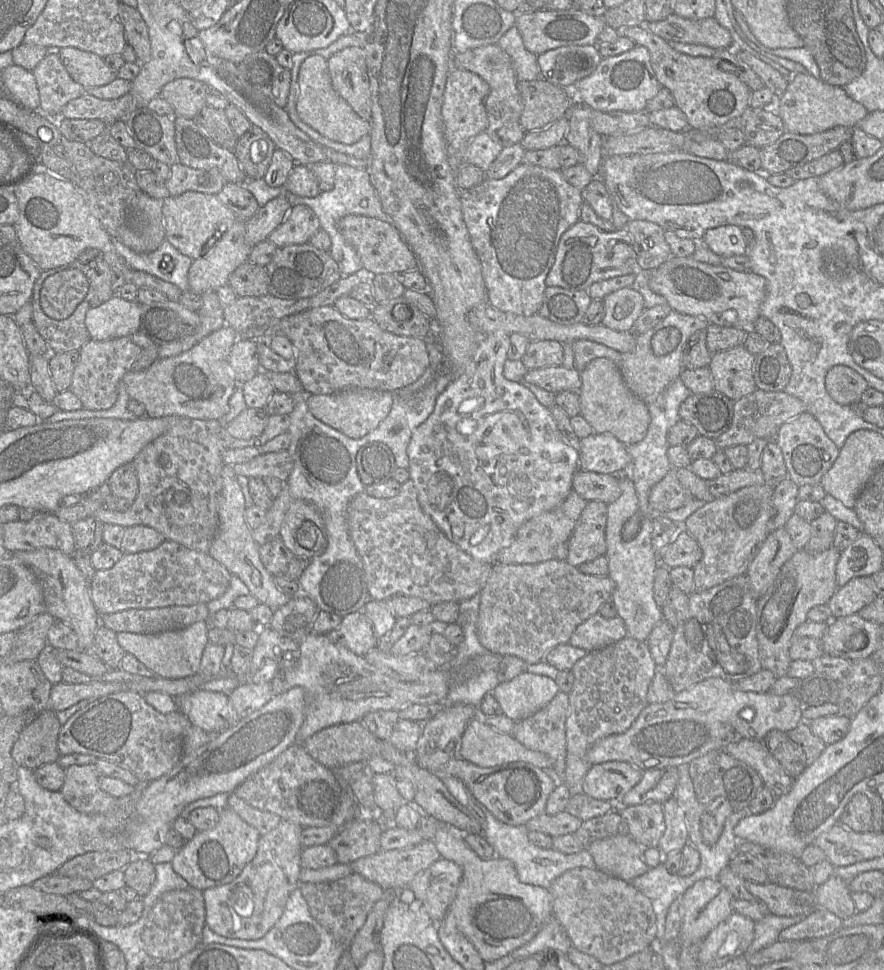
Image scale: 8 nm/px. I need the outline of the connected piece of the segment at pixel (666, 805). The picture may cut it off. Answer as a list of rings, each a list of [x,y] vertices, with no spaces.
[[[675,798],[666,800],[662,805],[666,826],[658,847],[665,856],[682,851],[689,838],[687,823]]]

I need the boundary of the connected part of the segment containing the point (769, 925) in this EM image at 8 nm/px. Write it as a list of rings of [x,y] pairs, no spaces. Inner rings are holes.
[[[768,913],[755,922],[754,938],[746,954],[753,954],[779,940],[779,934],[785,928],[800,922],[806,916],[778,916]]]

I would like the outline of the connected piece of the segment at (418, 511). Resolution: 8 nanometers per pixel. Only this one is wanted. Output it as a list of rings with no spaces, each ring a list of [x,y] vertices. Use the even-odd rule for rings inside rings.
[[[411,479],[404,482],[398,494],[391,498],[376,498],[365,492],[354,496],[347,509],[351,540],[360,556],[372,600],[387,600],[394,596],[421,598],[431,605],[470,599],[481,592],[491,571],[491,564],[477,561],[450,541],[433,520],[422,510]]]

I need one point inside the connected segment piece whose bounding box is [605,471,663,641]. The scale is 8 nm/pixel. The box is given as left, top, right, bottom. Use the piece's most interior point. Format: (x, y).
(632, 565)

